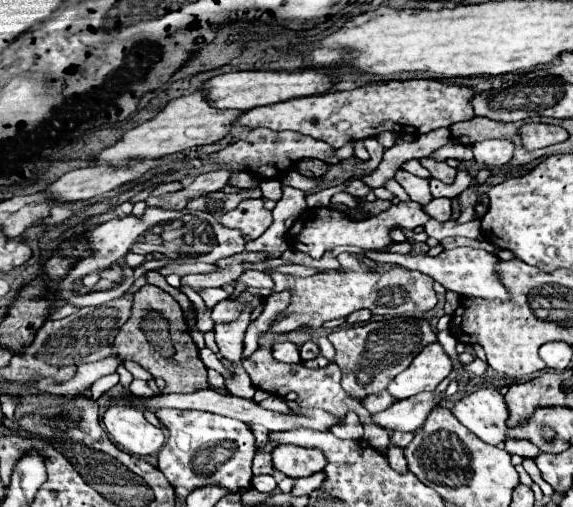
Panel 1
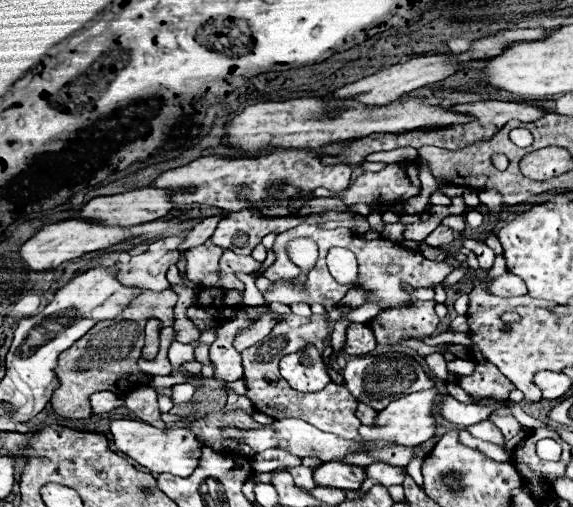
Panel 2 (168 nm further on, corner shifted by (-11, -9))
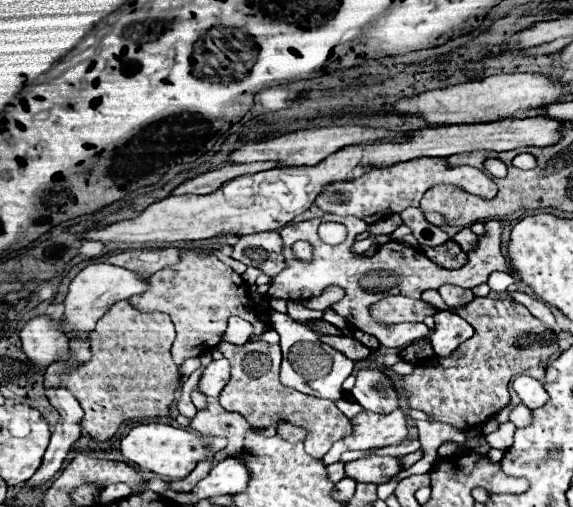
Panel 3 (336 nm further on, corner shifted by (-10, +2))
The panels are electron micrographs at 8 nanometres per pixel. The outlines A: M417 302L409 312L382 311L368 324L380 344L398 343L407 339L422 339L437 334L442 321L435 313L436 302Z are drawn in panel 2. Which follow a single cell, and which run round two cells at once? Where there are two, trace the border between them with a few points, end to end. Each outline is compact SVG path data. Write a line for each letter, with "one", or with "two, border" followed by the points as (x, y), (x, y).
A: one

